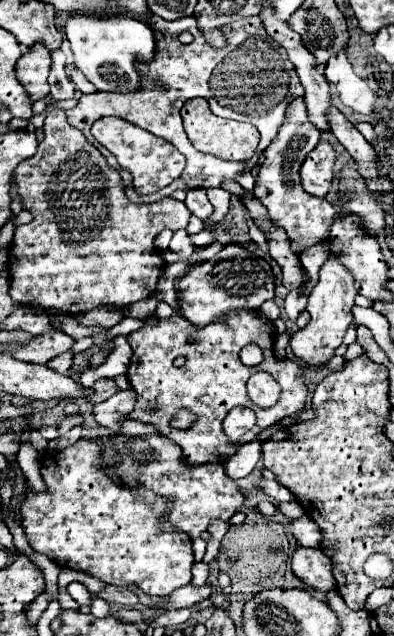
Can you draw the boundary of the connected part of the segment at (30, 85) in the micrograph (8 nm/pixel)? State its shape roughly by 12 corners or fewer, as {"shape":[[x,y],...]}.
{"shape":[[30,46],[16,76],[32,100],[50,94],[52,56]]}

